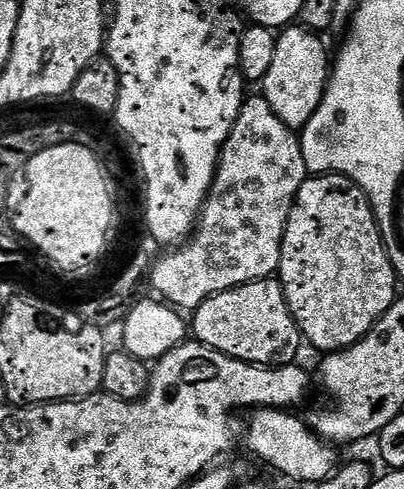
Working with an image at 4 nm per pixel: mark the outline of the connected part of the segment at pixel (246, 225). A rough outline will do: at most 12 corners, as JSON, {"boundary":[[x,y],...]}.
{"boundary":[[247,97],[161,301],[269,278],[306,182],[301,137]]}

